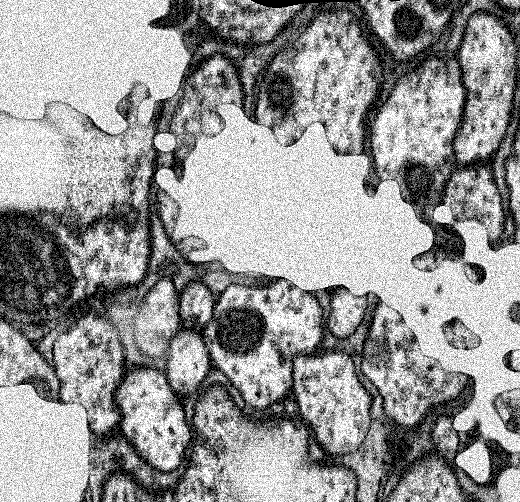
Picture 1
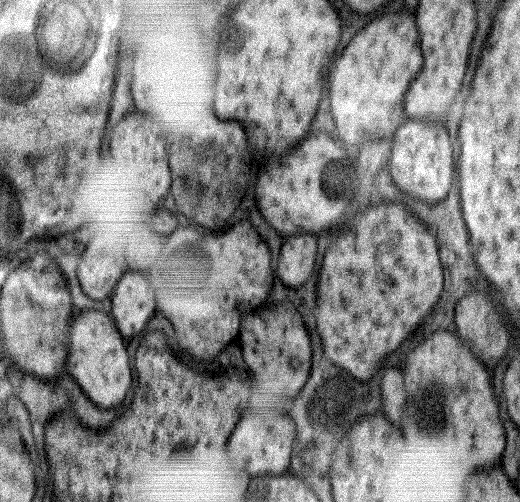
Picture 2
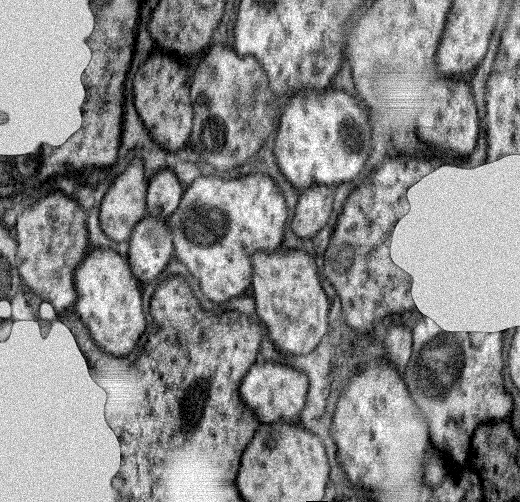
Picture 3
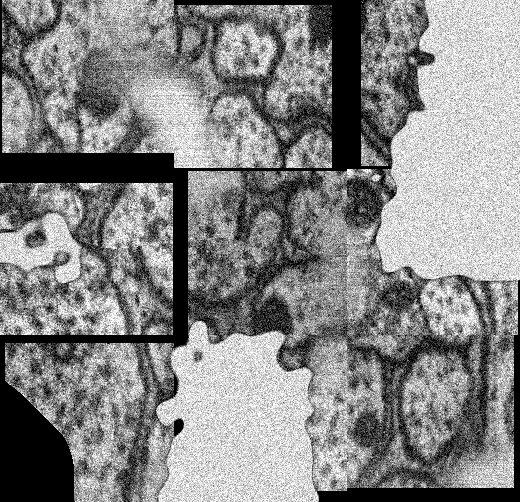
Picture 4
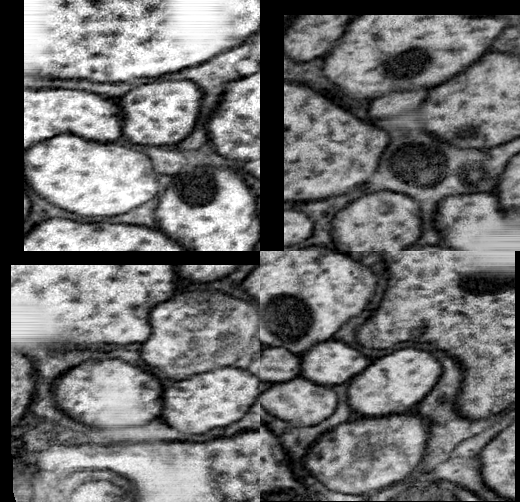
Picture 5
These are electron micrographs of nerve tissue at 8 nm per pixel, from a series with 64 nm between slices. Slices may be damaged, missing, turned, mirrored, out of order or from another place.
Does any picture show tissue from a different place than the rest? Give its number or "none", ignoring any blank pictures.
none

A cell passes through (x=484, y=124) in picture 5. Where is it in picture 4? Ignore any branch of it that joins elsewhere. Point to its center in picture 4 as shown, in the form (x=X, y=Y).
(x=147, y=2)

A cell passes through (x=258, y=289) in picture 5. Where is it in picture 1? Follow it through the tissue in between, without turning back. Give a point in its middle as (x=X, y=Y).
(x=257, y=330)

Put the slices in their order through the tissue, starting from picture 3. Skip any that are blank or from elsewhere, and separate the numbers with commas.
3, 1, 4, 2, 5

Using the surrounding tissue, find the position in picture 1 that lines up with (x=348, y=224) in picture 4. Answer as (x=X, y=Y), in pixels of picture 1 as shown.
(x=246, y=309)

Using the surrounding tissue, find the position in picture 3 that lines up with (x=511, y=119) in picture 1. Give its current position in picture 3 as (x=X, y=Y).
(x=493, y=36)

